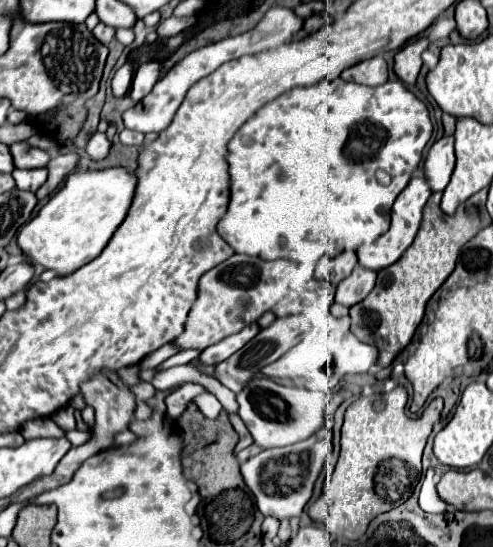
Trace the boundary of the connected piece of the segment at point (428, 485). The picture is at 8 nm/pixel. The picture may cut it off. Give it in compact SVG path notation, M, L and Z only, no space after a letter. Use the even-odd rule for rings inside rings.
M431 471L425 475L419 501L421 501L421 509L427 511L427 513L443 513L445 511L445 501L441 501L435 493L435 481L433 481Z

